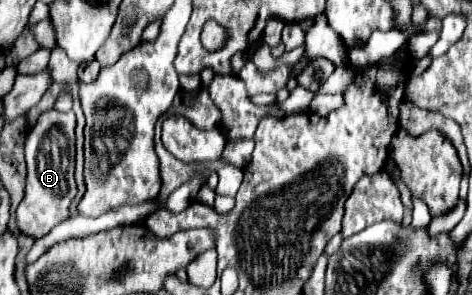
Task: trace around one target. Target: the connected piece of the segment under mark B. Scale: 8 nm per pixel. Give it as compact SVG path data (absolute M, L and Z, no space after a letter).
M46 110L40 114L36 126L28 132L24 154L28 164L28 182L26 194L16 210L16 220L24 234L40 238L48 234L58 222L68 218L68 204L76 194L74 184L74 164L76 164L76 150L74 150L74 126L76 116L74 112L58 112Z

